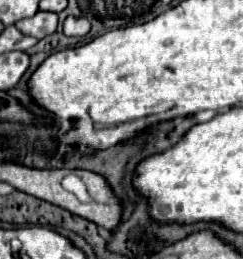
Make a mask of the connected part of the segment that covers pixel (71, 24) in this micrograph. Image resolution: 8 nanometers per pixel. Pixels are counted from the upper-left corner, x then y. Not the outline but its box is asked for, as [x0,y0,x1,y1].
[63,16,91,36]

